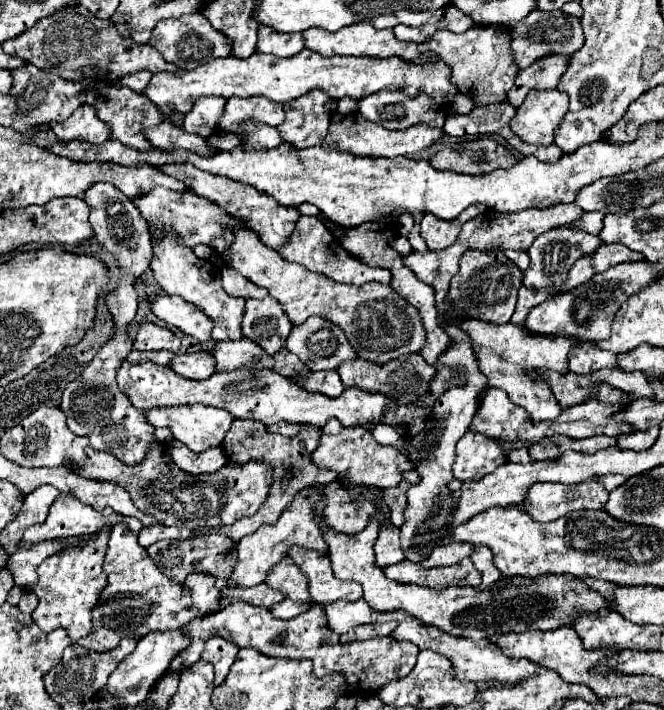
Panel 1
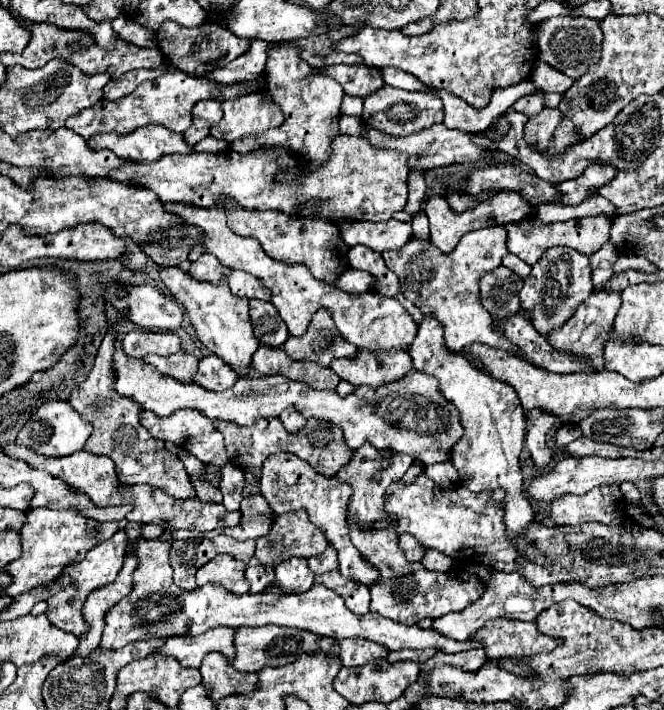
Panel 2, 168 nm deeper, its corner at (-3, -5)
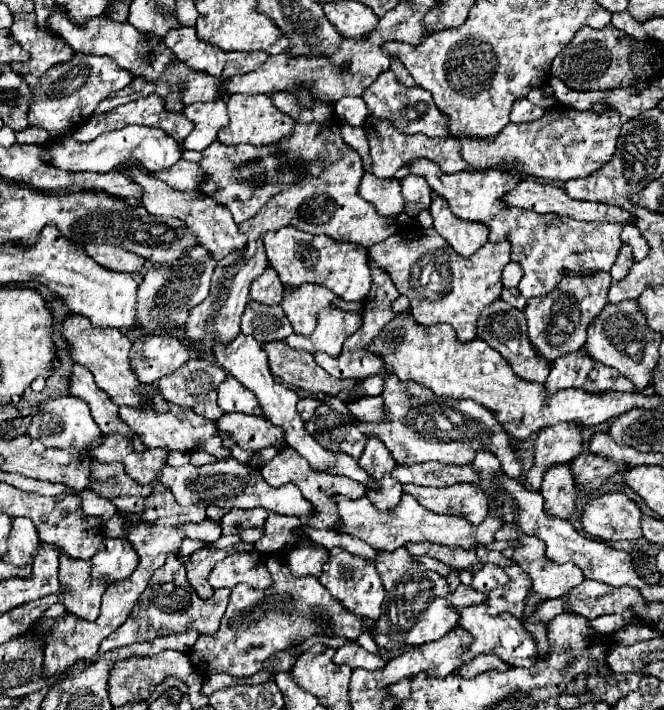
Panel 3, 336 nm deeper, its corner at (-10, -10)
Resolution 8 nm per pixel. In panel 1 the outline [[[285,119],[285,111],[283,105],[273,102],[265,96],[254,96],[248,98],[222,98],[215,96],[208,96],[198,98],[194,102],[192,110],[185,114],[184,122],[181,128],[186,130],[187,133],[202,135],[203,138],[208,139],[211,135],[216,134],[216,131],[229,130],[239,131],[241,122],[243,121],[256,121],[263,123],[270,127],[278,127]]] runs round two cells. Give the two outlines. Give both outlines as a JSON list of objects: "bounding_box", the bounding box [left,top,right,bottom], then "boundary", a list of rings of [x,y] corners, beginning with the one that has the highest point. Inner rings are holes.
[{"bounding_box":[181,97,226,139],"boundary":[[[222,97],[198,98],[192,110],[185,114],[181,128],[187,133],[202,135],[203,138],[208,139],[218,131],[217,123],[224,113],[225,105],[226,99]]]},{"bounding_box":[217,96,285,131],"boundary":[[[265,96],[226,99],[224,113],[218,120],[217,129],[239,131],[241,122],[256,121],[270,127],[278,127],[285,119],[283,105]]]}]

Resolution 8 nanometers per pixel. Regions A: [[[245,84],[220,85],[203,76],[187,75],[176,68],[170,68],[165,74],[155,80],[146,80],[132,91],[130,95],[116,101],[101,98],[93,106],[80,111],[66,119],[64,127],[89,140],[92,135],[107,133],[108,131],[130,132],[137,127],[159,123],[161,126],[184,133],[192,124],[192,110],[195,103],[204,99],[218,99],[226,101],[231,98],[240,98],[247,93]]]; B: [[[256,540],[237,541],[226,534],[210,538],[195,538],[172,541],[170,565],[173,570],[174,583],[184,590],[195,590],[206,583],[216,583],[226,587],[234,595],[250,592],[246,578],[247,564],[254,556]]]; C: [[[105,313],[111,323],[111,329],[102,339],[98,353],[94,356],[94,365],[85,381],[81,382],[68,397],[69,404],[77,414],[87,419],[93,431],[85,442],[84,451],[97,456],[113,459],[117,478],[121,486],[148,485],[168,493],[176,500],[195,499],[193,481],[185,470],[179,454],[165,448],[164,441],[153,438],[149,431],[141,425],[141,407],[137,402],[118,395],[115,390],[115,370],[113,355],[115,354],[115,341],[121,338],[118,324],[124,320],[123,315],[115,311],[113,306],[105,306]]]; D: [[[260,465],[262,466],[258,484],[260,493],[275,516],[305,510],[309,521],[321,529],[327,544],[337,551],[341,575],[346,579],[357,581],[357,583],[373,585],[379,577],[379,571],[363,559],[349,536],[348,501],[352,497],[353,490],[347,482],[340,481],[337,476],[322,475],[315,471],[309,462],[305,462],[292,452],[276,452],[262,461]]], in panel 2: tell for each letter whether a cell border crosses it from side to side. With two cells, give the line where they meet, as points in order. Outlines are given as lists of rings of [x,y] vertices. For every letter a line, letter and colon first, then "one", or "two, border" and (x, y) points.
A: one
B: two, border (246, 564), (230, 554), (218, 554), (195, 573), (195, 584), (197, 586)
C: one
D: one

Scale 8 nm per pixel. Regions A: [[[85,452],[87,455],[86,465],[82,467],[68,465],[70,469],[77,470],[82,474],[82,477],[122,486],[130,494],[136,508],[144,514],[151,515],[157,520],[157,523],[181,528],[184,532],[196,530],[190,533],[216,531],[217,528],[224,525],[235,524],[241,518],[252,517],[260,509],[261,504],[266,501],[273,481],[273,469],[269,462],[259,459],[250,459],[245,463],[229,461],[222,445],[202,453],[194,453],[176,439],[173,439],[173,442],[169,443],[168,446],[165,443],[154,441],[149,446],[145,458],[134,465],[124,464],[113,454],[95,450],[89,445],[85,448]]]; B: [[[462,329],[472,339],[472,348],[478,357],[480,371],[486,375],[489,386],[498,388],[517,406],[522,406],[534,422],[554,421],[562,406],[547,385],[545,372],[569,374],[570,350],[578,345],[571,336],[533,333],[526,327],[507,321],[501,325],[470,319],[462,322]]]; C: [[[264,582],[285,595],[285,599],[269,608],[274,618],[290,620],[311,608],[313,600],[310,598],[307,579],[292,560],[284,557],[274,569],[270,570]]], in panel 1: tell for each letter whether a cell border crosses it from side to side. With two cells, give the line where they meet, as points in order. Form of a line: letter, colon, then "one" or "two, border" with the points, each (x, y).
A: two, border (168, 446), (172, 462), (179, 469), (188, 473), (213, 472), (229, 461)
B: one
C: one

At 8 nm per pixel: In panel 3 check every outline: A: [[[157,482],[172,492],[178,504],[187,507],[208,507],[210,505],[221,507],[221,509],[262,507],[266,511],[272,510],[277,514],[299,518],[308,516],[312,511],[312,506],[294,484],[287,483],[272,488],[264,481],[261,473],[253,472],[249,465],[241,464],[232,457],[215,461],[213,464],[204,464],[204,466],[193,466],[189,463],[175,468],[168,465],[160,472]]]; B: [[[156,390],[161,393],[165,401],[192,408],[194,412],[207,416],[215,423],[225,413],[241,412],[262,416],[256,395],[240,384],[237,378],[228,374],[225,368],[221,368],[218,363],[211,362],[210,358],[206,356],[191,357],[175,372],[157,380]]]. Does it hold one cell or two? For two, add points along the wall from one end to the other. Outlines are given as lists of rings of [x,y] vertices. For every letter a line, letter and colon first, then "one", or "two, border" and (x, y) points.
A: one
B: two, border (227, 373), (216, 388), (216, 402), (224, 413)

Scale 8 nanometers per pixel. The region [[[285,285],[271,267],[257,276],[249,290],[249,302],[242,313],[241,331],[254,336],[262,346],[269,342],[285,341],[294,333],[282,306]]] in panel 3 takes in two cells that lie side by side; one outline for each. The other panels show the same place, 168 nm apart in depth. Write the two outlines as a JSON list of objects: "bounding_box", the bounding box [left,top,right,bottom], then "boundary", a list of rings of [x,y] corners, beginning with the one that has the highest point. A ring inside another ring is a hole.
[{"bounding_box":[249,267,285,306],"boundary":[[[271,267],[266,268],[261,276],[257,276],[249,290],[249,299],[267,306],[279,305],[282,301],[285,285]]]},{"bounding_box":[241,299,294,346],"boundary":[[[251,299],[242,313],[241,331],[254,336],[262,346],[269,342],[285,341],[294,333],[282,306],[267,306]]]}]

